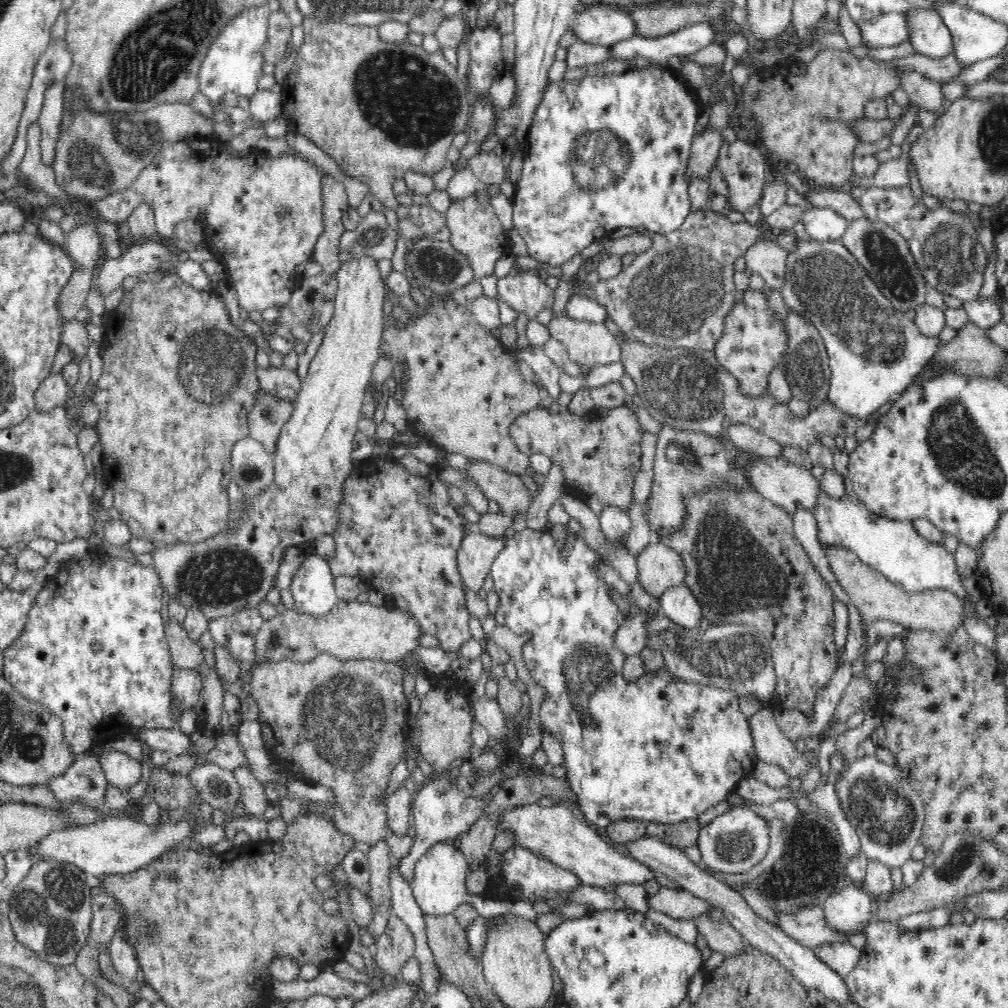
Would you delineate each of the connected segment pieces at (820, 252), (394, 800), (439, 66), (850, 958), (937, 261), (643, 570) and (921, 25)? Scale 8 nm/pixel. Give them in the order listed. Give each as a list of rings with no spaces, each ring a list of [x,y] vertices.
[[[800,241],[798,250],[788,254],[786,274],[781,294],[789,311],[798,311],[810,319],[822,335],[829,355],[829,390],[826,400],[836,405],[840,412],[848,414],[852,420],[865,420],[882,404],[886,404],[904,392],[920,373],[924,362],[940,349],[938,337],[924,336],[913,324],[910,314],[902,313],[892,306],[892,301],[882,294],[880,287],[869,277],[867,270],[856,261],[854,256],[841,246],[840,242]]]
[[[400,784],[388,799],[388,826],[396,836],[406,836],[412,829],[411,804],[413,793]]]
[[[306,18],[303,21],[304,42],[298,51],[294,61],[294,68],[288,84],[292,84],[292,92],[287,92],[290,98],[298,104],[296,108],[296,128],[302,136],[312,141],[318,148],[326,151],[339,166],[349,174],[351,181],[363,182],[380,202],[383,208],[396,209],[398,207],[395,195],[392,192],[392,184],[408,170],[423,171],[431,177],[440,172],[446,164],[446,153],[452,144],[452,139],[460,132],[466,132],[466,126],[470,125],[472,104],[469,100],[467,84],[458,75],[457,68],[448,63],[440,53],[428,54],[420,46],[413,46],[409,42],[388,43],[380,39],[378,26],[376,25],[349,25],[346,23],[323,22],[316,18]]]
[[[849,943],[822,944],[814,948],[814,952],[842,978],[848,977],[862,956],[862,952]]]
[[[909,186],[847,188],[852,198],[859,202],[864,217],[874,222],[885,222],[907,240],[926,285],[936,288],[942,295],[976,301],[988,264],[986,250],[978,240],[978,234],[982,232],[982,218],[989,218],[992,224],[1000,218],[998,207],[987,207],[980,212],[974,212],[972,208],[966,212],[946,207],[932,210],[912,195]]]
[[[651,541],[635,559],[638,583],[652,597],[660,598],[666,590],[685,582],[686,568],[681,556],[665,544]]]
[[[908,10],[906,26],[911,28],[911,43],[916,53],[932,58],[942,58],[955,52],[952,32],[938,12],[933,10]]]

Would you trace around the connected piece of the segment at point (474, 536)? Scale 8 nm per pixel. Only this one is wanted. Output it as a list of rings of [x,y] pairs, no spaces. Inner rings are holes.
[[[477,530],[466,534],[457,547],[457,567],[463,584],[478,594],[491,570],[492,562],[500,554],[500,538],[488,537]]]

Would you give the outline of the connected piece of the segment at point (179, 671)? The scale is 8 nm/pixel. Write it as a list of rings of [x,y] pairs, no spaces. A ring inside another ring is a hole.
[[[172,667],[169,682],[169,690],[174,690],[180,710],[186,710],[198,704],[198,696],[202,690],[202,678],[199,671],[192,670],[191,667]]]

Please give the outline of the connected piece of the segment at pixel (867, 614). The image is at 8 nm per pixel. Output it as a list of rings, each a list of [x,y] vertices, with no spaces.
[[[830,548],[823,552],[828,559],[832,574],[850,597],[850,602],[860,611],[862,632],[867,643],[867,626],[872,620],[898,623],[908,631],[936,632],[944,637],[952,637],[958,626],[962,627],[963,618],[970,611],[968,602],[944,590],[927,590],[922,593],[907,592],[902,586],[888,581],[882,573],[870,565],[865,565],[852,552],[844,548]]]

